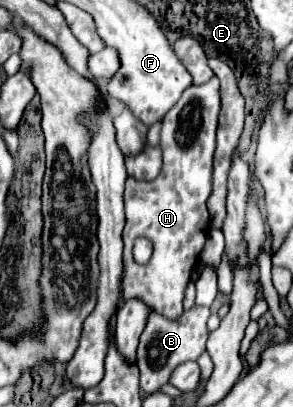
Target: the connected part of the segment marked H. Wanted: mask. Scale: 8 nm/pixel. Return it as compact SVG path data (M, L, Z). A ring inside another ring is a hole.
M214 76L202 86L190 86L174 108L162 118L160 148L164 152L164 166L156 180L134 182L126 180L124 206L124 298L142 298L150 308L168 320L182 316L182 300L190 282L190 272L200 260L206 242L210 216L206 200L212 188L212 156L216 144L220 94L218 78ZM148 238L154 246L148 264L136 264L132 256L134 240Z

